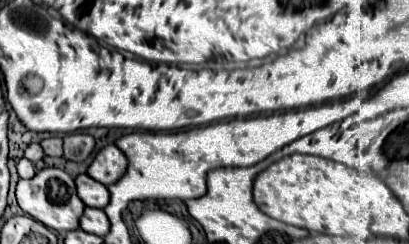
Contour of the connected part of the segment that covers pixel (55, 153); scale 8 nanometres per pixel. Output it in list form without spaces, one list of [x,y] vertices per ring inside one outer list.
[[[50,137],[50,139],[44,139],[44,141],[42,141],[42,147],[44,147],[46,155],[52,155],[52,157],[62,157],[62,139],[60,139],[60,137]]]

